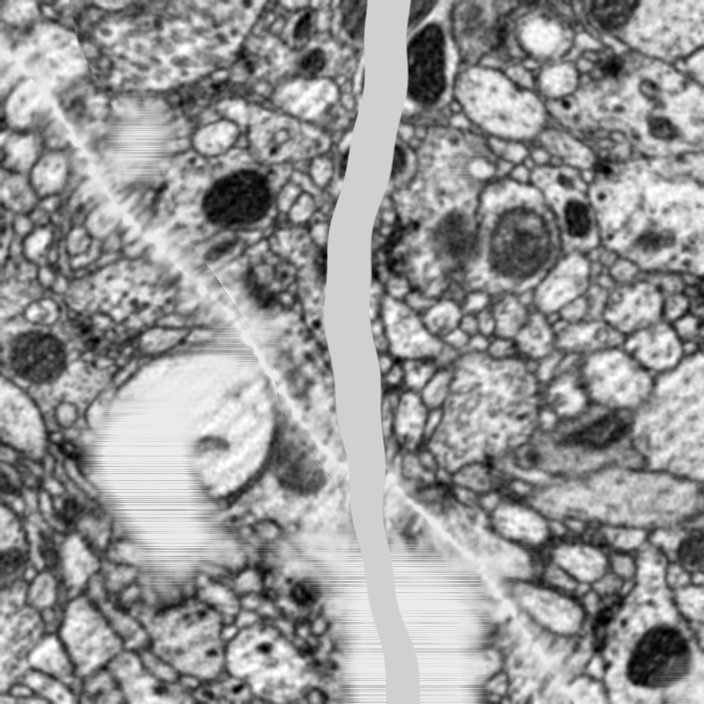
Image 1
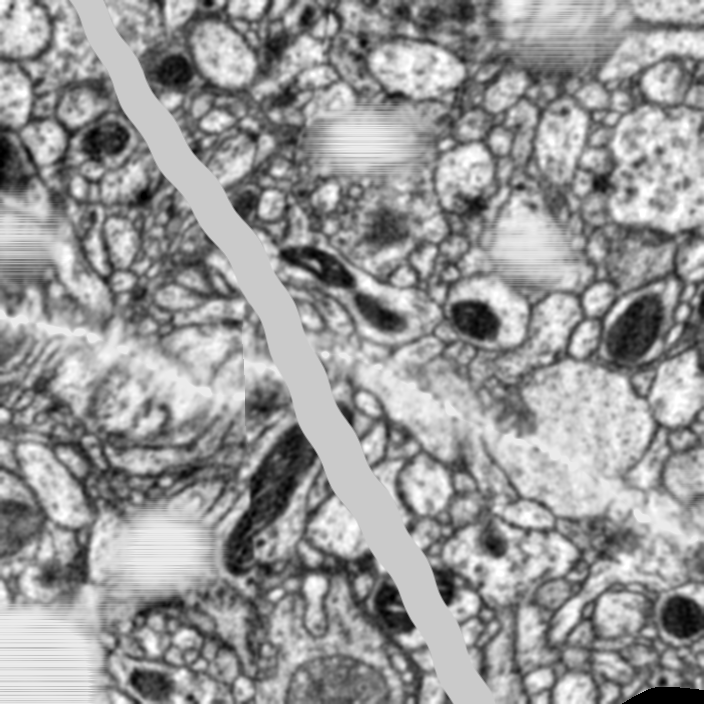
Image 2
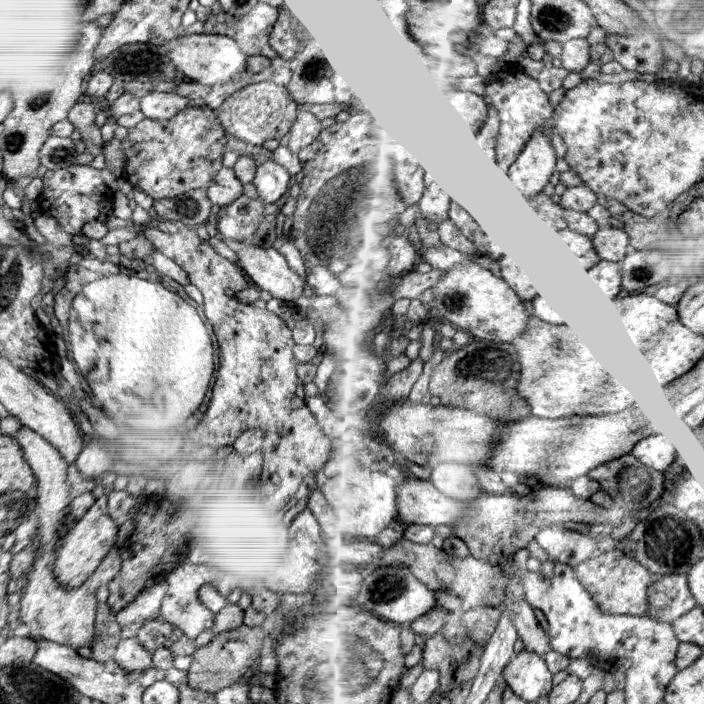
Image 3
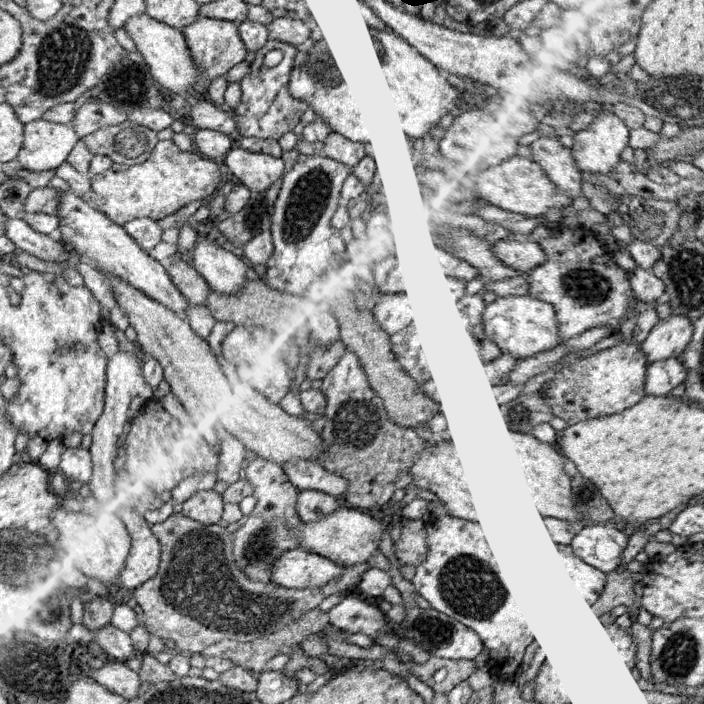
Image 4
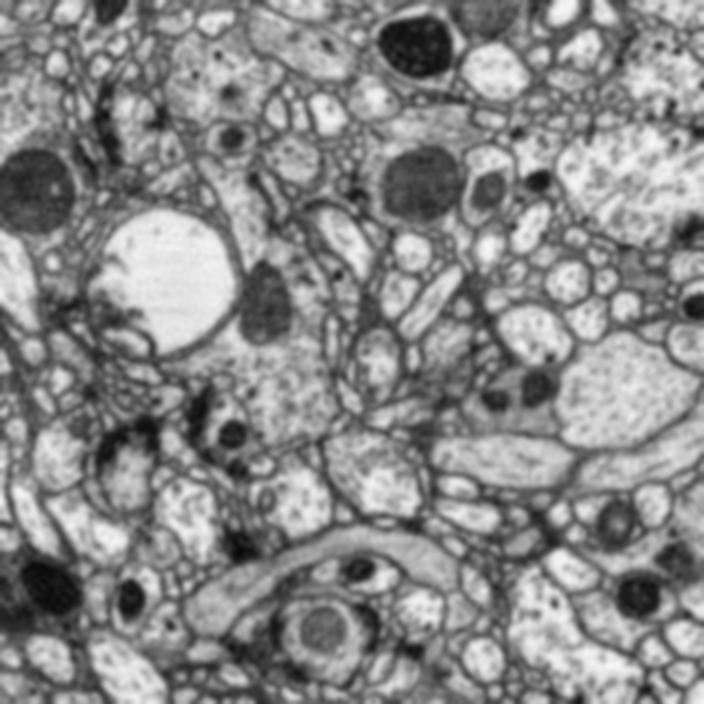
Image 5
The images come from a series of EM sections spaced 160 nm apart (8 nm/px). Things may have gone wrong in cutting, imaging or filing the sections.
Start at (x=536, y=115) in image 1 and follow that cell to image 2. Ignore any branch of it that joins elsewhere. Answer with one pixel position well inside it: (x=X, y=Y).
(x=422, y=71)

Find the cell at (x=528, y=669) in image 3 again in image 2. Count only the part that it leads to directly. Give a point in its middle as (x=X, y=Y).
(x=574, y=698)

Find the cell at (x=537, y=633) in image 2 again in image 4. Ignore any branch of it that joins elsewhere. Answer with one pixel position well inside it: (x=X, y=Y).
(x=463, y=575)

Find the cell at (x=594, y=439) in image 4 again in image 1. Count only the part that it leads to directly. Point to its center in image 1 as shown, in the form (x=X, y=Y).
(x=703, y=419)

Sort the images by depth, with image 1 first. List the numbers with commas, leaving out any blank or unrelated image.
1, 5, 3, 2, 4

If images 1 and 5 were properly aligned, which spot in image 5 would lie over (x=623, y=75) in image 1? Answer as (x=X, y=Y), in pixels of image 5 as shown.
(x=634, y=41)

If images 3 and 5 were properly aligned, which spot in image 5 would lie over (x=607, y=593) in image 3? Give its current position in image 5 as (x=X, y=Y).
(x=578, y=623)

